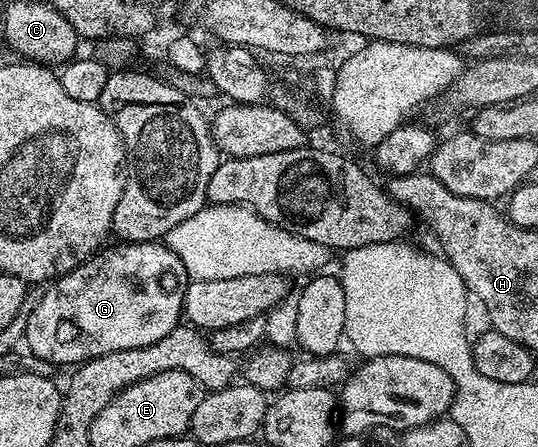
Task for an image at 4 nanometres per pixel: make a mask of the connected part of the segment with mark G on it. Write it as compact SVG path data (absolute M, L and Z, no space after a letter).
M138 241L135 243L116 243L113 249L105 248L103 251L97 252L95 255L82 262L78 268L71 269L64 276L56 278L47 286L48 289L40 297L40 302L31 309L27 314L28 326L25 327L24 333L28 336L27 348L34 354L41 356L42 359L52 361L57 367L63 365L79 366L81 363L88 361L91 357L101 357L107 353L114 351L122 351L123 349L141 349L150 343L158 343L158 339L162 339L162 335L170 335L170 331L174 331L177 325L181 324L182 314L184 311L184 290L190 280L188 272L182 267L182 261L178 259L178 255L174 255L174 251L168 249L167 244L157 243L154 241Z

